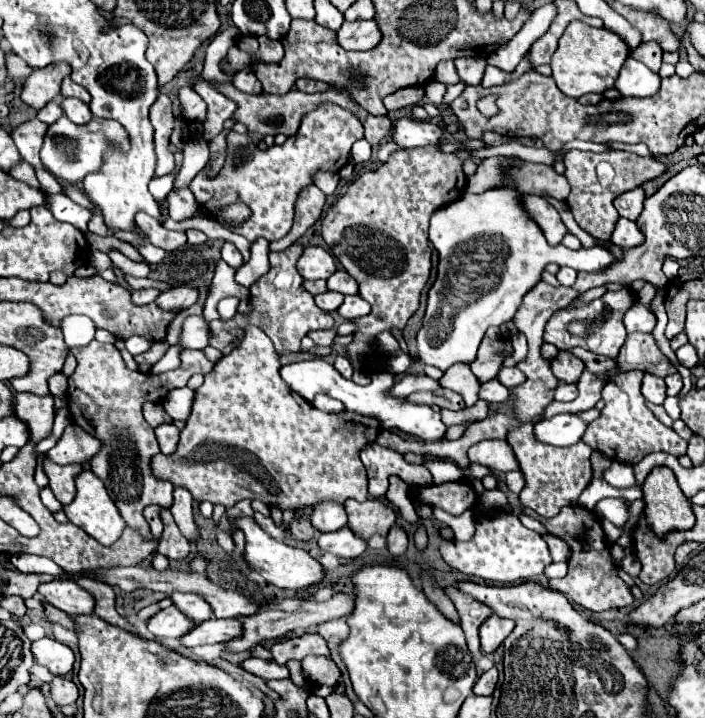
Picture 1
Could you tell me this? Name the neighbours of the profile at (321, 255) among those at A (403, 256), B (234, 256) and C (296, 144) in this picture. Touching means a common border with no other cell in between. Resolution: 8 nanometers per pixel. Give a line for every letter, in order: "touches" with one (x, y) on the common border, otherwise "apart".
A: touches (334, 256)
B: apart
C: apart

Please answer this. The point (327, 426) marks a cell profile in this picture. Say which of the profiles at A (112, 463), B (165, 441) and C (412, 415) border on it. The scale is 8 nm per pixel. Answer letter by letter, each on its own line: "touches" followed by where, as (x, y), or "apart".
A: touches (154, 473)
B: touches (176, 447)
C: touches (291, 388)

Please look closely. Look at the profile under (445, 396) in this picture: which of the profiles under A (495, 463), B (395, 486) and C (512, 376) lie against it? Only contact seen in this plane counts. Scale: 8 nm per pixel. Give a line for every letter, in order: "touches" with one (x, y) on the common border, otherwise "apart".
A: apart
B: apart
C: apart

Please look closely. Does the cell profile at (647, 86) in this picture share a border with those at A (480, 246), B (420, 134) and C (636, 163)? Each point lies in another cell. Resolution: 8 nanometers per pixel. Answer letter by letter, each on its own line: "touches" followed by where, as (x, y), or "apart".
A: apart
B: apart
C: apart

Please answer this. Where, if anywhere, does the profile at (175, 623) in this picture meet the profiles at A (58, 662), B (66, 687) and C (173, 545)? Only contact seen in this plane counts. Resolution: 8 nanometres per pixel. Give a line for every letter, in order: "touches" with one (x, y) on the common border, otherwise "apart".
A: apart
B: apart
C: apart

